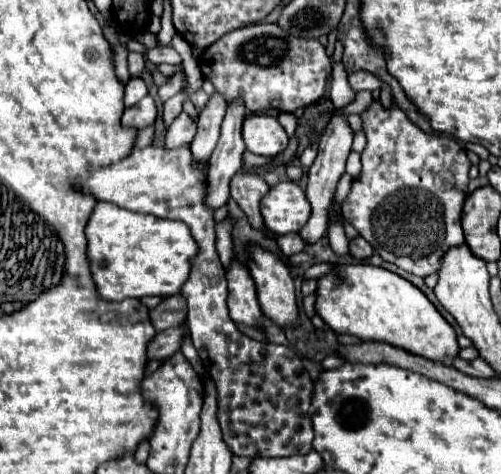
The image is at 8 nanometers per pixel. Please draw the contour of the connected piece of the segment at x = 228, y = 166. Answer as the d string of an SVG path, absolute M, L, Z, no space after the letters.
M234 102L228 104L222 130L220 130L220 140L216 150L212 152L210 158L210 170L208 170L208 180L206 180L206 194L204 194L204 204L210 210L218 210L226 206L230 198L230 178L244 166L244 140L242 140L242 122L244 122L244 108L242 104Z

